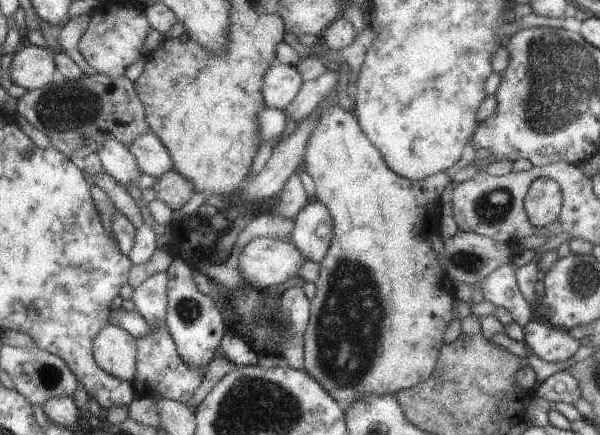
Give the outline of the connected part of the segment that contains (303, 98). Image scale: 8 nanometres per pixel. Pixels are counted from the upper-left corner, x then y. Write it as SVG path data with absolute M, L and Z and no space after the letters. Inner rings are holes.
M325 69L324 73L312 81L302 82L296 97L282 109L284 119L298 122L322 101L337 85L338 73Z

